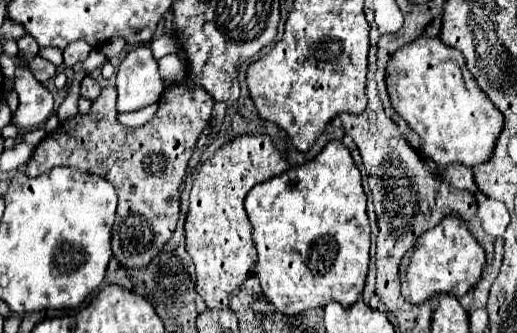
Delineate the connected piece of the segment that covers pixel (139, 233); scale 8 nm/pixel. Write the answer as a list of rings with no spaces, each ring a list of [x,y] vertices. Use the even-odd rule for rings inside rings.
[[[179,82],[177,86],[165,88],[159,98],[157,114],[141,128],[127,128],[117,120],[115,98],[117,98],[115,86],[105,86],[101,90],[101,96],[93,102],[93,106],[87,114],[75,114],[73,118],[65,120],[55,132],[45,136],[37,144],[33,156],[29,158],[25,174],[29,178],[35,178],[41,172],[47,172],[55,166],[71,166],[71,168],[79,168],[79,170],[97,174],[97,176],[105,178],[109,184],[113,184],[113,188],[117,190],[117,196],[119,196],[117,216],[115,216],[115,224],[111,230],[113,256],[125,268],[145,268],[151,262],[151,258],[167,244],[167,240],[171,238],[175,224],[179,220],[179,186],[185,178],[187,162],[193,154],[197,138],[203,132],[203,128],[207,126],[207,122],[211,120],[213,96],[199,86],[187,88],[183,82]]]

